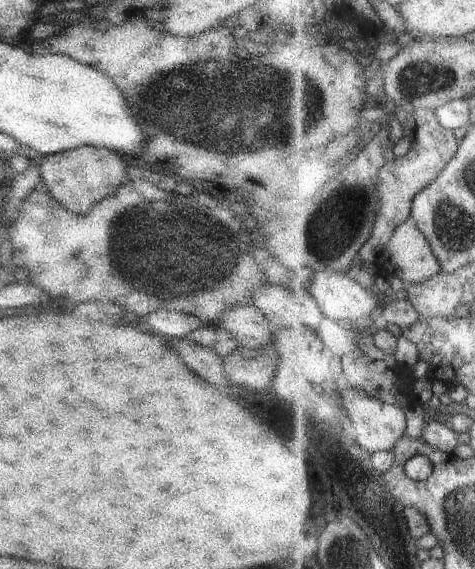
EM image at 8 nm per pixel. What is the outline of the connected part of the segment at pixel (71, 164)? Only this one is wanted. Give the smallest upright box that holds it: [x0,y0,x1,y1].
[35,145,127,216]

